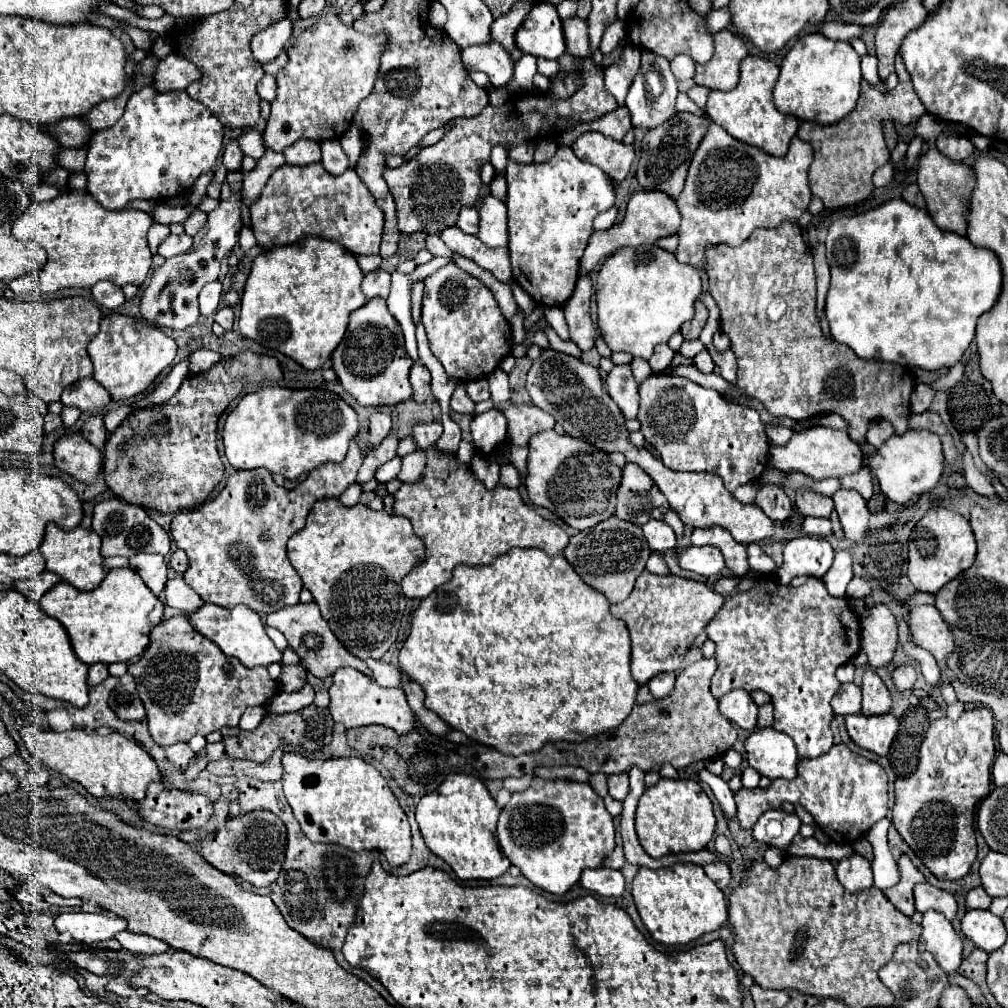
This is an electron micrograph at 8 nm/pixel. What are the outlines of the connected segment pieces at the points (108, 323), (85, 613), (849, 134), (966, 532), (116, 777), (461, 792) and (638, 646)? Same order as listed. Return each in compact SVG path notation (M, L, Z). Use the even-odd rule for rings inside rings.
M113 313L113 315L107 315L101 319L101 329L87 345L87 353L95 367L95 371L93 371L95 381L99 381L111 393L111 397L115 401L125 401L125 399L141 395L149 389L149 385L155 381L155 377L173 363L173 359L177 355L177 345L161 329L147 325L139 319ZM127 327L135 329L135 337L137 337L135 343L129 343L123 337L123 331Z
M129 567L107 571L101 585L93 591L79 591L61 581L43 595L41 607L65 627L75 655L87 665L139 659L149 643L151 629L163 619L163 603Z
M901 53L895 57L895 67L899 75L899 83L895 89L881 93L871 87L861 93L857 107L839 123L819 125L813 121L801 121L797 137L807 141L813 147L813 163L809 167L809 187L815 197L823 201L827 209L855 205L867 199L873 191L873 171L889 161L889 151L885 147L883 125L885 123L917 123L925 115L925 105L917 97L911 77L905 69Z
M931 507L911 533L907 577L917 591L935 593L947 581L955 579L955 575L971 567L973 559L975 559L975 537L969 521L963 515L949 511L945 507Z
M27 725L21 729L21 737L29 749L29 753L47 765L49 769L67 775L71 781L81 783L93 797L103 799L119 799L127 805L139 803L145 799L147 785L153 781L161 781L161 771L155 759L129 735L119 731L95 733L83 729L69 729L57 733L53 729L43 729L39 725Z
M449 773L435 791L421 797L415 817L425 845L441 857L459 879L497 879L509 869L511 863L503 855L495 831L499 807L481 779L463 773Z
M643 571L631 595L617 605L611 605L611 615L627 623L631 635L631 673L639 685L647 685L659 673L677 671L685 651L695 637L705 629L713 615L723 605L723 595L703 583L683 579L679 575L653 575Z

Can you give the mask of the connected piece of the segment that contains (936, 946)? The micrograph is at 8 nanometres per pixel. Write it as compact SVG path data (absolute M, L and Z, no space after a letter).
M929 909L923 913L921 927L923 933L919 937L919 947L931 951L945 973L955 971L963 959L963 941L955 933L951 921L945 919L945 915Z

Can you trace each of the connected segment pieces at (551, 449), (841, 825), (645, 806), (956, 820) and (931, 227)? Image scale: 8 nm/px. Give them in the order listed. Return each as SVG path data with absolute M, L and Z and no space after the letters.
M543 431L529 439L529 457L527 457L527 473L525 473L525 489L533 505L547 507L557 517L561 517L567 525L575 529L589 529L599 521L607 519L615 511L615 487L619 487L621 469L613 467L607 461L607 455L597 447L591 447L587 441L573 439L569 435L557 435L555 431Z
M839 743L825 755L801 759L797 763L797 777L791 781L775 779L767 789L739 789L735 793L735 803L737 821L743 829L751 829L767 809L781 809L783 803L791 803L807 809L831 841L849 845L887 815L887 773L879 763L853 753L845 743Z
M661 777L653 787L647 787L639 799L635 815L635 831L641 847L651 857L701 851L707 847L709 839L715 833L715 815L711 799L697 781Z
M989 709L963 711L959 719L941 717L935 719L919 747L919 759L913 773L895 779L895 805L893 805L893 827L925 863L925 867L937 879L959 879L965 877L977 857L975 841L975 809L991 791L991 767L995 761L995 719Z
M891 199L883 205L867 211L867 213L855 215L855 217L835 219L827 231L825 245L827 245L827 263L831 267L831 283L829 283L827 301L825 301L827 323L829 323L833 339L843 345L849 345L861 359L881 359L881 361L899 363L903 367L921 367L927 371L953 367L961 359L961 355L967 351L967 347L971 345L971 341L975 337L977 317L981 313L989 311L989 307L993 307L993 303L997 301L999 291L1001 291L1001 265L999 265L997 257L993 255L993 251L979 249L979 247L971 245L967 237L961 237L951 231L943 231L943 229L935 227L933 219L927 215L925 209L913 207L903 199Z

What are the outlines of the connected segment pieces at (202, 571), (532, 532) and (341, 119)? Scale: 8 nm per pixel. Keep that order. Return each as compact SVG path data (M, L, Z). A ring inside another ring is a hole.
M357 439L349 443L349 451L343 459L343 463L325 463L323 467L317 467L311 471L295 489L285 489L275 485L271 473L267 469L253 469L253 471L235 471L227 485L219 495L205 501L201 507L191 511L179 511L175 513L171 521L171 537L179 549L183 549L189 557L189 567L183 573L185 583L207 603L215 603L221 607L235 607L239 603L255 609L261 615L273 613L285 605L299 603L299 593L303 589L301 577L293 569L293 565L287 559L287 539L299 531L305 525L305 517L313 503L319 499L337 499L351 483L357 479L357 471L363 463L367 453L359 447Z
M441 423L417 425L413 429L411 435L419 449L427 453L427 469L417 483L403 483L395 493L395 513L411 519L413 531L425 543L425 561L401 581L407 597L423 599L435 587L451 579L455 565L489 565L495 557L513 547L539 547L547 555L563 553L569 543L569 535L557 523L543 519L525 505L517 489L497 485L489 491L473 477L467 465L461 465L455 459L455 455L433 451L441 433Z
M335 13L323 15L315 25L305 29L297 37L295 45L287 49L289 63L277 75L277 99L271 103L271 115L263 131L265 147L283 151L285 147L289 147L291 143L303 137L319 143L325 139L339 139L351 125L351 117L359 101L371 93L379 69L379 55L383 53L385 43L387 43L385 35L377 35L377 37L359 35L353 31L353 27L343 25Z

